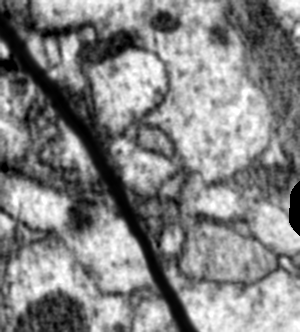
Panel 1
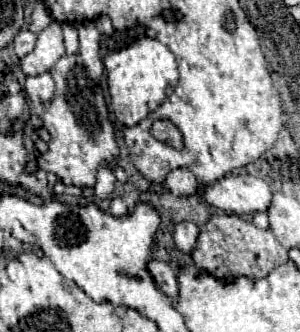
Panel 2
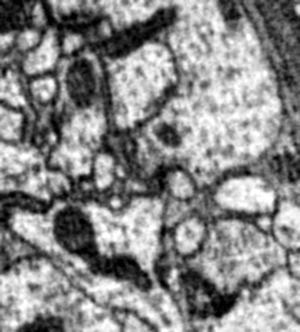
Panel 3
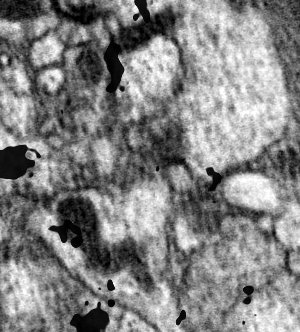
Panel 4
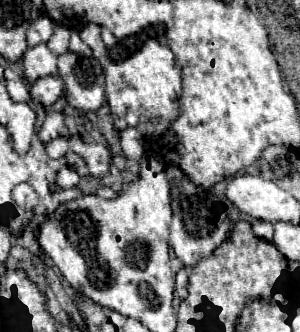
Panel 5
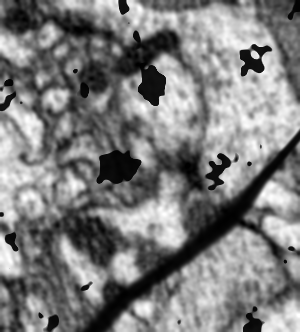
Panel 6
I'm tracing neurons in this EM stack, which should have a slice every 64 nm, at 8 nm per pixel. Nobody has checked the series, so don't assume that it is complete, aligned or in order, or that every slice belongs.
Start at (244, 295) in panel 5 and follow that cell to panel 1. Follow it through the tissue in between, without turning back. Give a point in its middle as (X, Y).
(214, 252)

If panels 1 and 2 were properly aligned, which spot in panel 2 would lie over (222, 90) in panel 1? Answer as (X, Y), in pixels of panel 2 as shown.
(230, 84)

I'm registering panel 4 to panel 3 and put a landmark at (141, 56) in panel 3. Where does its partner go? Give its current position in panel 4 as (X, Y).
(147, 49)

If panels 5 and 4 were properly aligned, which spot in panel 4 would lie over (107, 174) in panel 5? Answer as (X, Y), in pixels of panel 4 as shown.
(110, 166)

